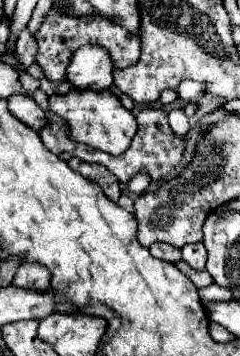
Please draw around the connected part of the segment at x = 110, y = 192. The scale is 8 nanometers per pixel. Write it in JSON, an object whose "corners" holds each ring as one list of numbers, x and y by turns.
{"corners":[[71,158,67,164,69,164,73,170,77,170,79,174,83,174,87,180,99,184,101,190,105,192,105,196,107,196,109,200,113,200,113,202,119,200,119,194,121,194,121,190,119,190,119,180,115,180,115,176,113,176,107,168,103,168,103,166,99,166,99,164,83,162,83,160,79,160,79,158]]}

